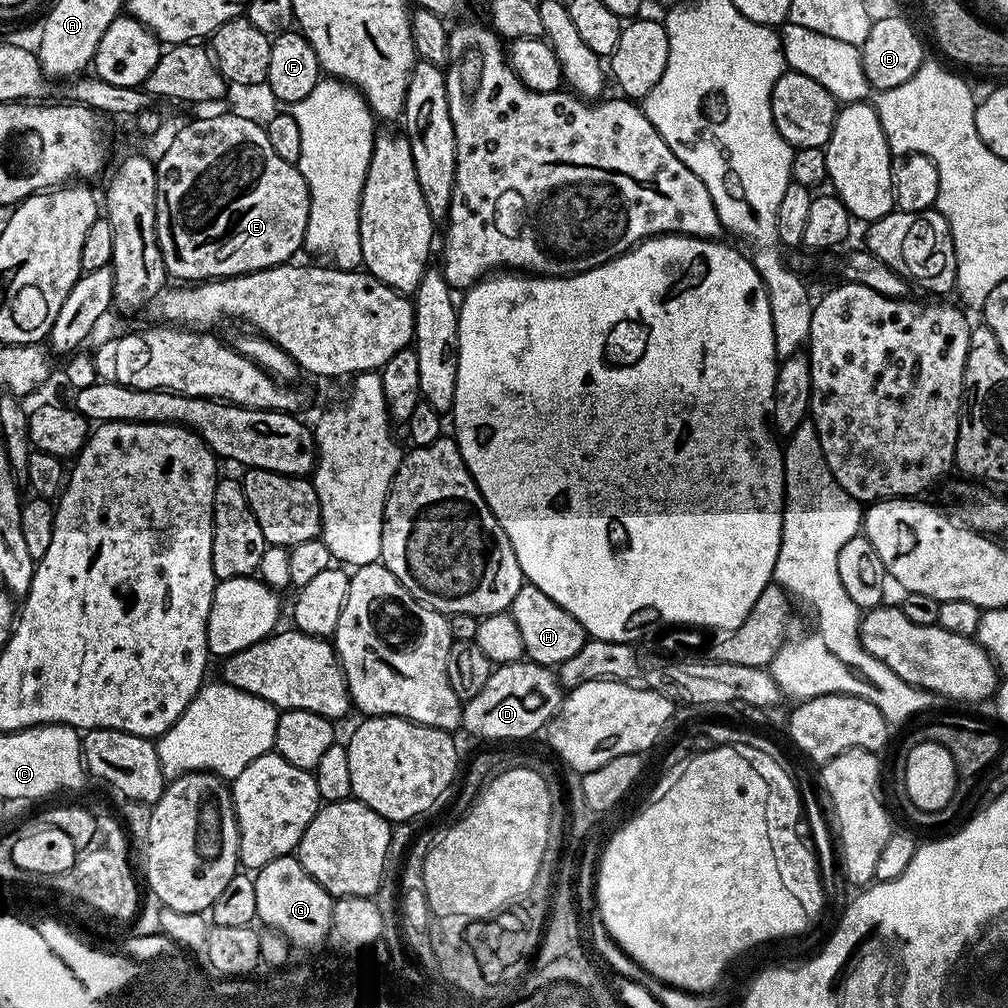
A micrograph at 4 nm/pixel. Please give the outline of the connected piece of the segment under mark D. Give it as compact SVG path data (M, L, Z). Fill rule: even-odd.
M531 662L493 667L486 686L464 705L463 731L480 740L524 740L535 732L543 733L560 708L562 689L551 667Z

